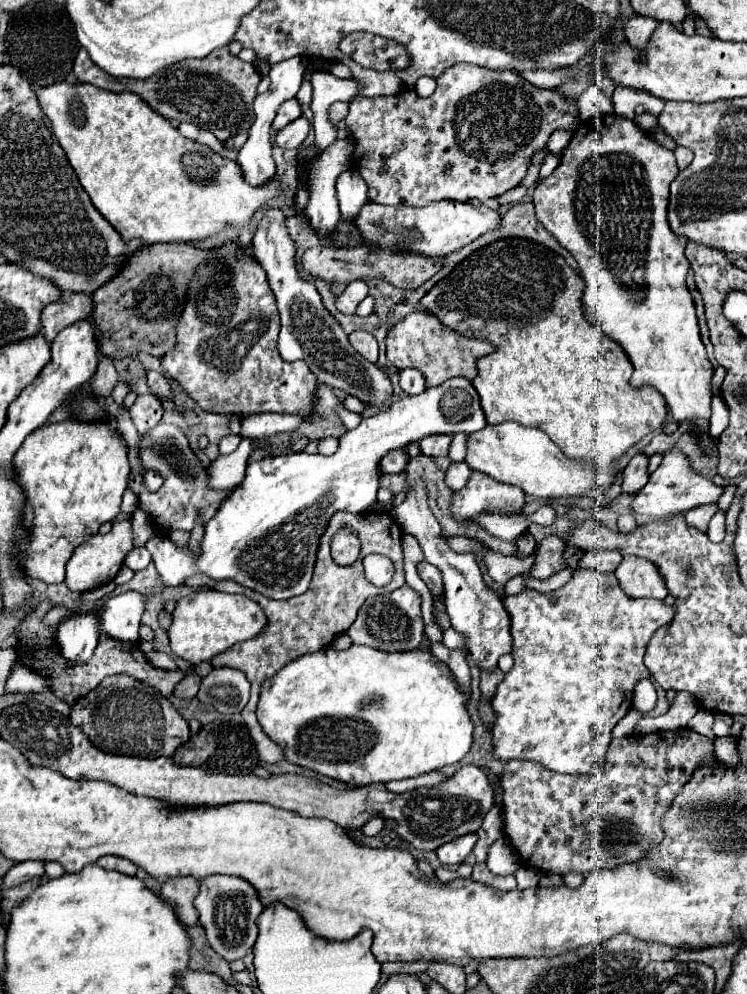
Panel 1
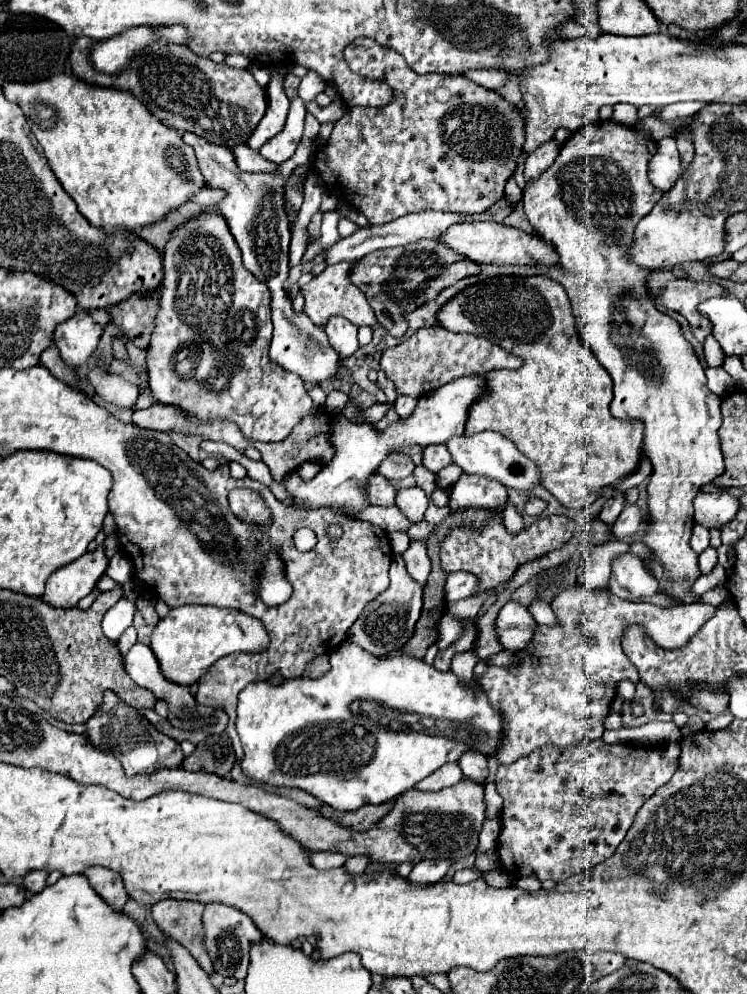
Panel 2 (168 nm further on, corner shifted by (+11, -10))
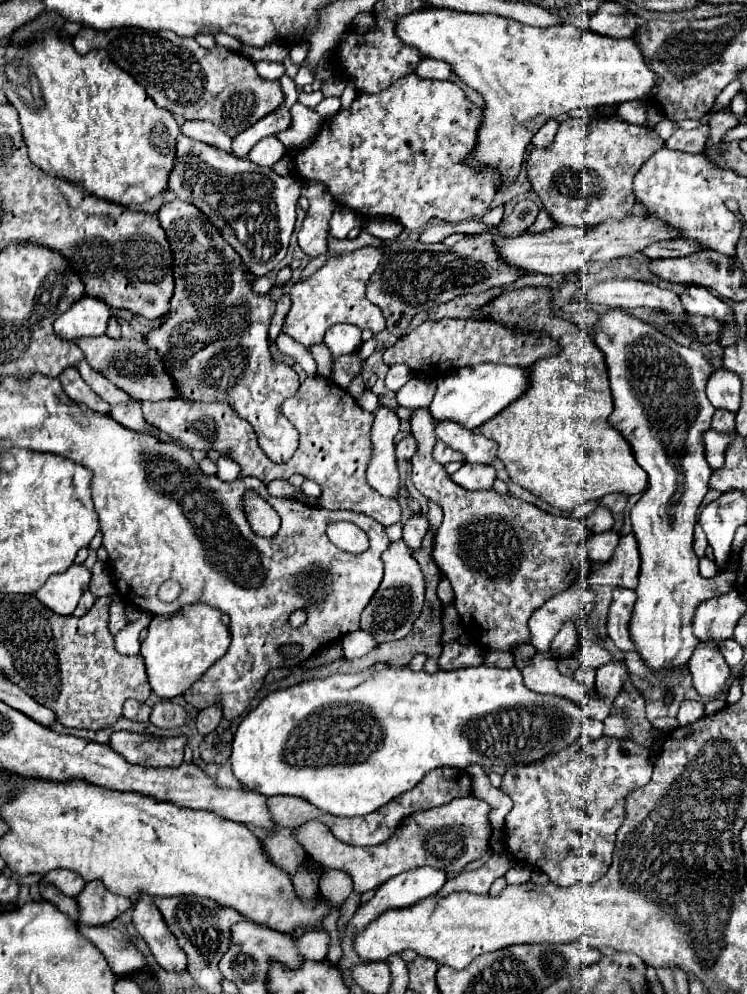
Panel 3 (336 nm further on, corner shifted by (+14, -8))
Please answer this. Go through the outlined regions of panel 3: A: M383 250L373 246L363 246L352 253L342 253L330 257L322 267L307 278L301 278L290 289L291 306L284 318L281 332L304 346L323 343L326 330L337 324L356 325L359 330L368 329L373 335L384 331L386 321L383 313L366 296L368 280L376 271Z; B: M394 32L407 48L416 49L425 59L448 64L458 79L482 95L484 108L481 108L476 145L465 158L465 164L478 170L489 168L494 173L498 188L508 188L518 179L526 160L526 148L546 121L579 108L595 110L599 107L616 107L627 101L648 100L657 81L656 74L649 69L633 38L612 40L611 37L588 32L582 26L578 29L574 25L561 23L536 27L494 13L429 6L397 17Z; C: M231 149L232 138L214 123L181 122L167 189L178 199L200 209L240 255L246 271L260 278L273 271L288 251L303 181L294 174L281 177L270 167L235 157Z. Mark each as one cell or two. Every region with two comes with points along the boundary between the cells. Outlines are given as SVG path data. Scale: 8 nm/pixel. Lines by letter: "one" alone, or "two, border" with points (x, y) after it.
A: one
B: one
C: two, border (180, 134), (195, 140), (214, 144), (231, 154)

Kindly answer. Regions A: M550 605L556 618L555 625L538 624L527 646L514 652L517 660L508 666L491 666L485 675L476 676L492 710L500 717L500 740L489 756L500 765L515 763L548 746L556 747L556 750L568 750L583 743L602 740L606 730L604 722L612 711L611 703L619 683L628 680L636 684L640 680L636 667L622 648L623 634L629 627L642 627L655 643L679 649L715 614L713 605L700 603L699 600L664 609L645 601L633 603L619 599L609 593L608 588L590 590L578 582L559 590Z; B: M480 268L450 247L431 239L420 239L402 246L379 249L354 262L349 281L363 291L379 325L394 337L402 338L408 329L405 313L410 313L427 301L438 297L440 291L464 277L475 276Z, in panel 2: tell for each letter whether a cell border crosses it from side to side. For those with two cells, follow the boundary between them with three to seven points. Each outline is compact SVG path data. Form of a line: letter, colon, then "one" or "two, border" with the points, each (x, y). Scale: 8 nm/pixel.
A: one
B: one

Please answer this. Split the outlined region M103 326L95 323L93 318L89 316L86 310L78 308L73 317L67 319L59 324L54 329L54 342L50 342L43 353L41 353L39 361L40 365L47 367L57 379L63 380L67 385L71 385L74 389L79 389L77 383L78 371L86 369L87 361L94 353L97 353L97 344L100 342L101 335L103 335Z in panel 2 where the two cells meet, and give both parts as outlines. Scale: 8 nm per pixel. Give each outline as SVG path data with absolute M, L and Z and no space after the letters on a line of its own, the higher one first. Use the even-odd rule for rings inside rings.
M78 308L73 317L54 329L53 339L63 364L72 371L85 370L91 355L97 353L103 332L103 326L95 323L86 310Z
M50 342L50 344L44 348L39 361L40 365L47 367L48 371L50 371L54 377L63 380L63 382L67 383L67 385L71 385L74 389L79 389L76 379L78 372L68 369L68 367L63 364L59 348L55 345L55 342Z

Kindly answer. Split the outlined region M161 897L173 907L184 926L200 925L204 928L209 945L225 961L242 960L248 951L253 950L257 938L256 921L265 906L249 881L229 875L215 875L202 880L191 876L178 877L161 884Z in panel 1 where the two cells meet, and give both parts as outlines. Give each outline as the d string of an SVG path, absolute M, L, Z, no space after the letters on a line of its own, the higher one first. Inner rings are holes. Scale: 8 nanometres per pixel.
M229 875L205 877L200 880L194 906L198 910L199 925L204 928L206 940L217 956L234 962L242 960L248 951L253 950L257 938L256 921L265 906L249 881Z
M191 876L168 879L161 884L161 897L173 907L178 920L186 927L199 925L198 910L194 906L199 885L200 880Z

